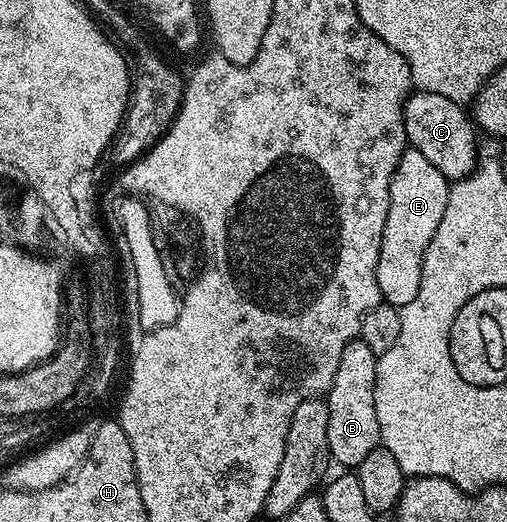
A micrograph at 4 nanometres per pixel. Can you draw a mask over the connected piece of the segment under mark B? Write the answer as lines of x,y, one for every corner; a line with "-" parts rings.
355,339
344,347
340,355
340,367
336,367
336,379
332,383
330,392
325,394
324,400
328,411
328,447
330,456
342,467
357,467
364,463
368,451
379,448
382,436
380,423
376,419
376,367
378,354
368,347
361,339

